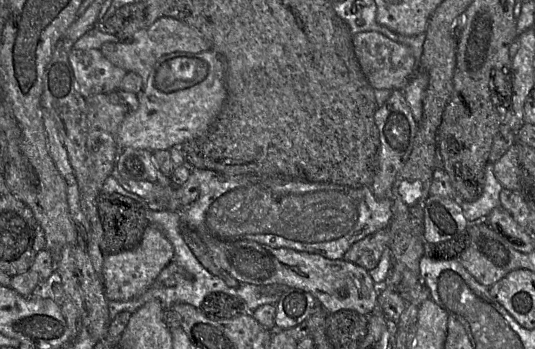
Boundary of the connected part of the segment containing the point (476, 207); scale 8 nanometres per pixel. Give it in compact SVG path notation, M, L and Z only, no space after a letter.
M487 163L484 170L484 186L481 195L474 201L460 201L464 217L469 224L484 221L499 205L499 195L503 187L493 171L493 163Z

